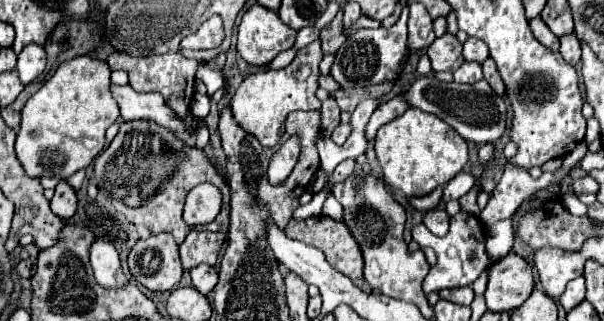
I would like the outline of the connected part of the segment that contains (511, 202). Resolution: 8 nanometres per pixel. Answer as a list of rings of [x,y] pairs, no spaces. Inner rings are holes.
[[[580,143],[578,149],[574,149],[572,153],[568,153],[562,159],[562,167],[558,171],[542,173],[540,179],[532,179],[526,171],[516,169],[508,163],[500,183],[496,185],[496,189],[492,191],[492,195],[488,199],[488,205],[480,213],[480,221],[486,227],[492,227],[494,223],[498,223],[502,219],[510,219],[512,213],[516,213],[516,209],[522,205],[522,201],[526,197],[530,197],[538,189],[546,189],[552,183],[558,183],[564,175],[568,175],[570,169],[576,163],[580,163],[580,159],[586,155],[586,151],[588,151],[586,143]]]

